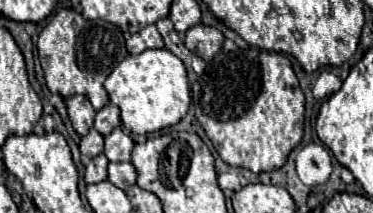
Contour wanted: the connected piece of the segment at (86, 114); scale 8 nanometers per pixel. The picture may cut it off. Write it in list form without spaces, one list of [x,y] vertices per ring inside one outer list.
[[[69,96],[69,98],[65,98],[65,104],[67,104],[67,112],[69,112],[69,118],[71,118],[77,134],[81,134],[81,136],[87,134],[95,120],[95,108],[89,104],[89,100],[85,96]]]

